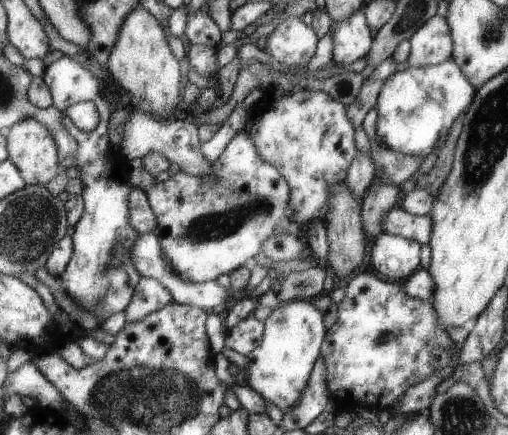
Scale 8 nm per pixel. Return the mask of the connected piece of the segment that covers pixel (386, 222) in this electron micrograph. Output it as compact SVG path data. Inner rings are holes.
M392 206L380 220L383 233L413 239L428 244L430 237L430 214L412 215L401 207Z

